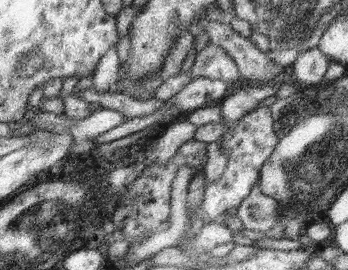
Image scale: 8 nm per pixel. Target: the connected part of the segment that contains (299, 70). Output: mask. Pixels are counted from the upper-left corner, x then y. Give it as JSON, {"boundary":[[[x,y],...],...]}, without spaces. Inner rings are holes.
{"boundary":[[[317,47],[300,52],[292,64],[296,84],[300,86],[318,85],[324,80],[324,74],[326,74],[330,62],[331,60]]]}

